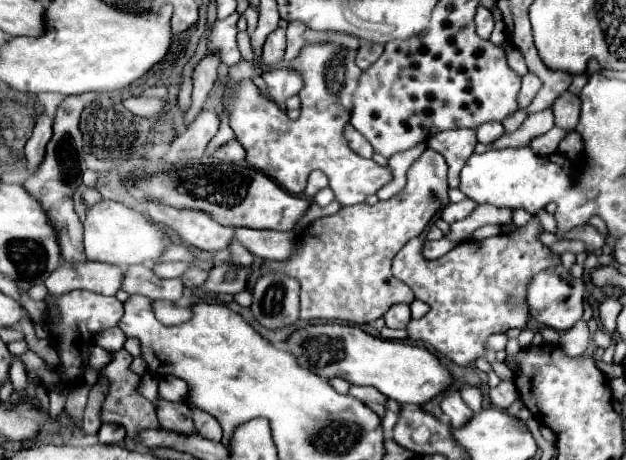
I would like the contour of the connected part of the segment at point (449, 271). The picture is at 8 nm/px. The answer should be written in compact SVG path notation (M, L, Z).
M534 215L524 227L518 227L512 235L496 235L496 237L486 237L480 241L466 241L456 245L452 251L448 251L444 257L436 259L436 261L426 261L422 257L422 241L420 239L412 239L404 245L404 249L400 253L396 253L394 261L392 261L392 273L396 279L400 279L402 283L406 283L416 299L424 301L430 305L430 311L422 317L422 319L412 319L410 325L406 327L410 333L412 341L418 343L428 343L434 351L442 353L446 359L450 359L452 363L460 365L460 367L468 367L472 363L476 363L478 359L486 359L493 366L493 371L501 380L511 380L514 376L513 372L502 362L496 361L496 352L486 347L486 341L490 335L494 333L506 333L508 329L524 329L528 323L528 301L526 301L526 287L530 283L530 279L544 271L544 269L552 269L560 263L560 255L552 253L546 245L542 245L540 235L544 233L540 219Z

